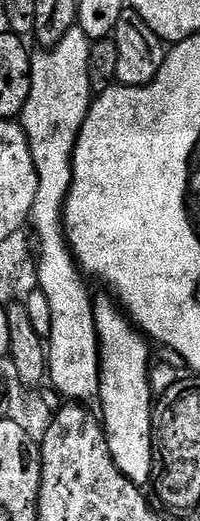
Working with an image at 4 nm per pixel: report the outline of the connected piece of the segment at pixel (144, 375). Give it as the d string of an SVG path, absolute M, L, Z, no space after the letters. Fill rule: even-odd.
M110 297L94 299L95 334L99 338L99 393L97 403L103 409L101 425L109 444L111 459L120 473L140 488L152 481L151 477L151 415L153 413L153 395L150 388L150 369L152 347L148 339L129 321L126 313Z

